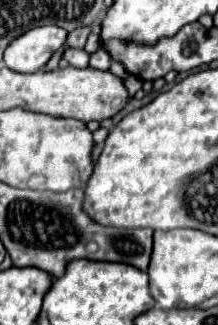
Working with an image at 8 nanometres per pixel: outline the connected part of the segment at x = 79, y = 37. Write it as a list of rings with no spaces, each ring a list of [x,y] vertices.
[[[77,28],[77,30],[69,32],[69,36],[67,36],[67,44],[69,44],[69,48],[83,50],[87,36],[89,36],[89,28]]]

